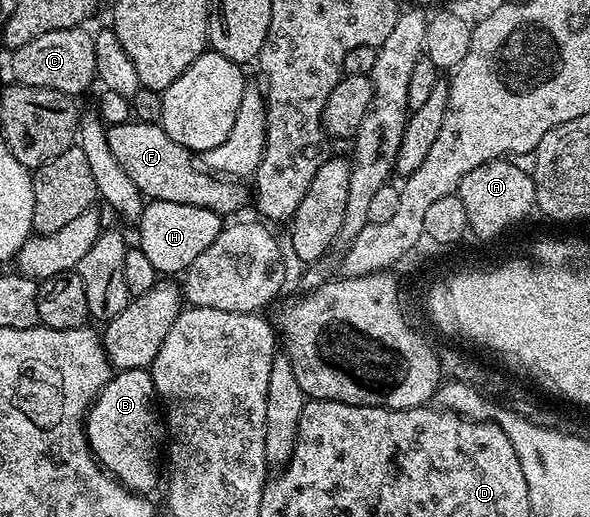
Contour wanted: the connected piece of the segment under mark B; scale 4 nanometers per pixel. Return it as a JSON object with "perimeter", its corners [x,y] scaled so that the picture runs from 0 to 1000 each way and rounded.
{"perimeter":[[[231,710],[220,718],[200,716],[197,723],[186,731],[185,741],[176,749],[158,776],[158,785],[151,789],[149,805],[144,812],[144,841],[151,847],[151,867],[158,872],[159,880],[164,882],[166,896],[192,921],[205,932],[210,942],[217,942],[222,950],[231,950],[234,954],[254,954],[266,942],[266,818],[269,826],[269,810],[259,805],[259,779],[263,787],[263,758],[259,752],[259,729],[251,716]]]}

